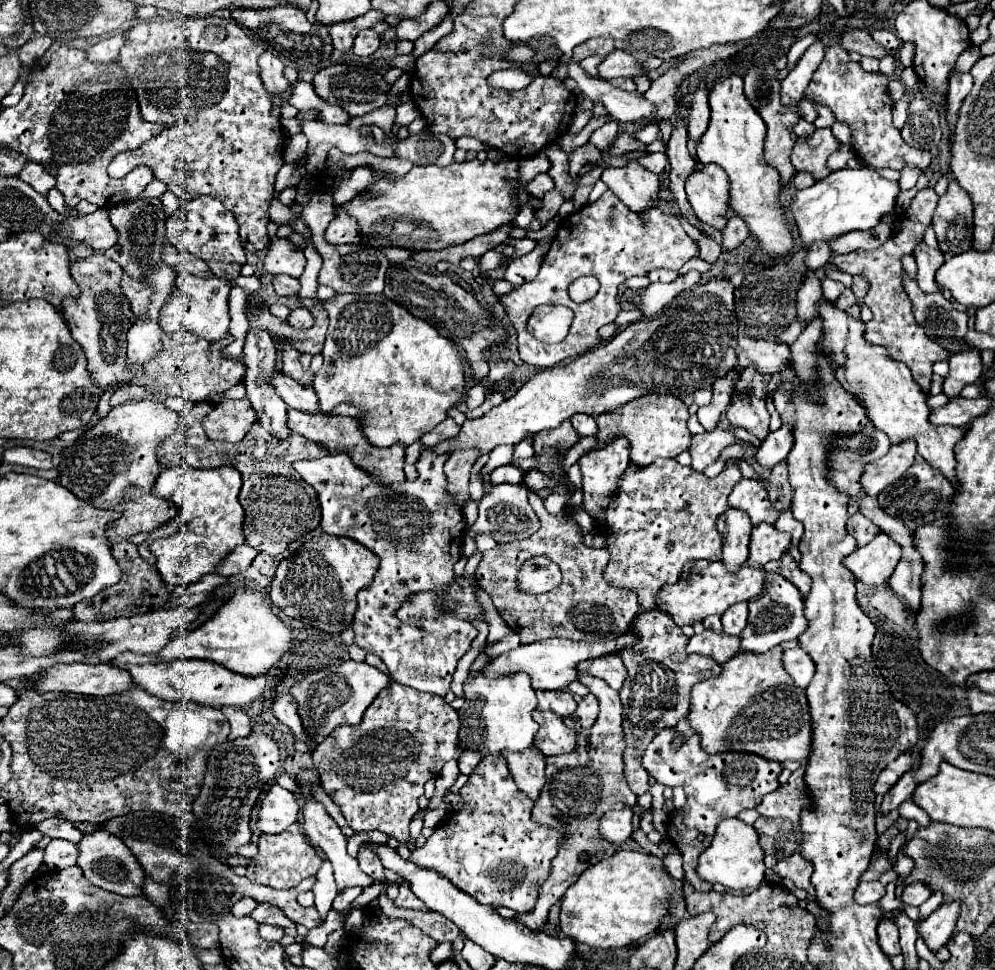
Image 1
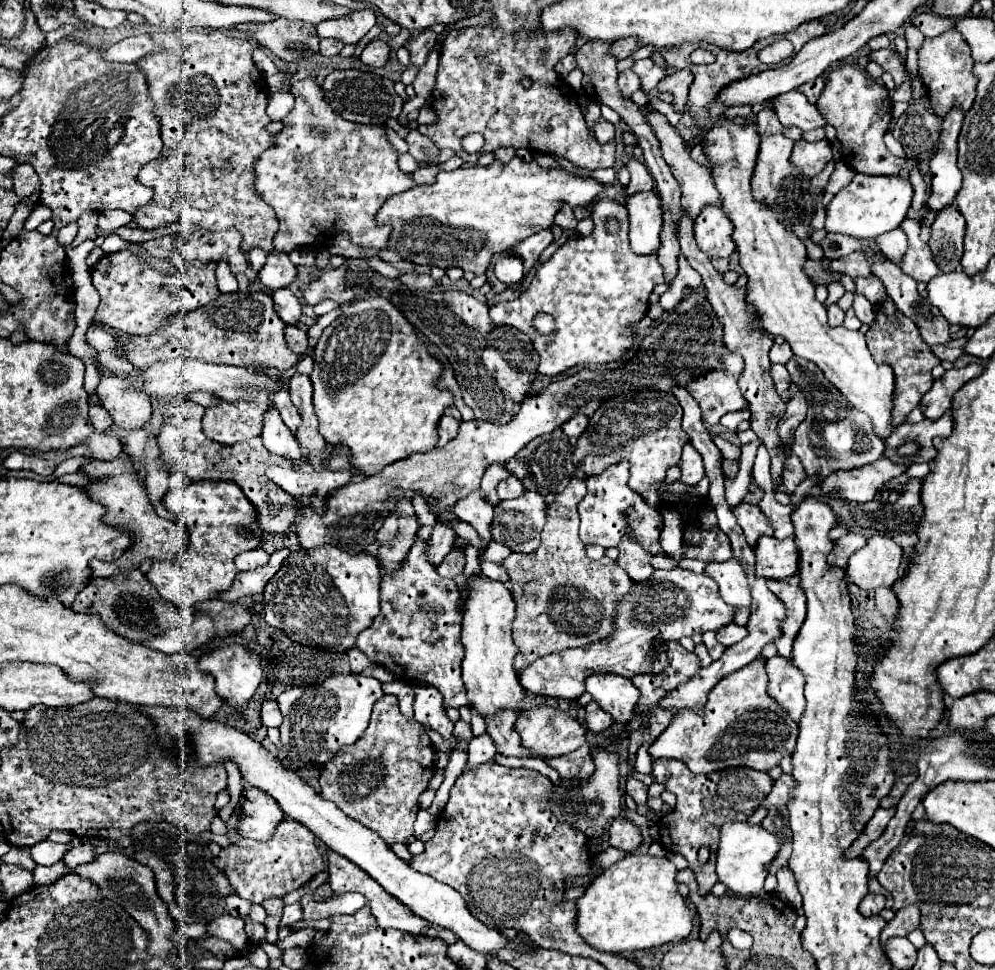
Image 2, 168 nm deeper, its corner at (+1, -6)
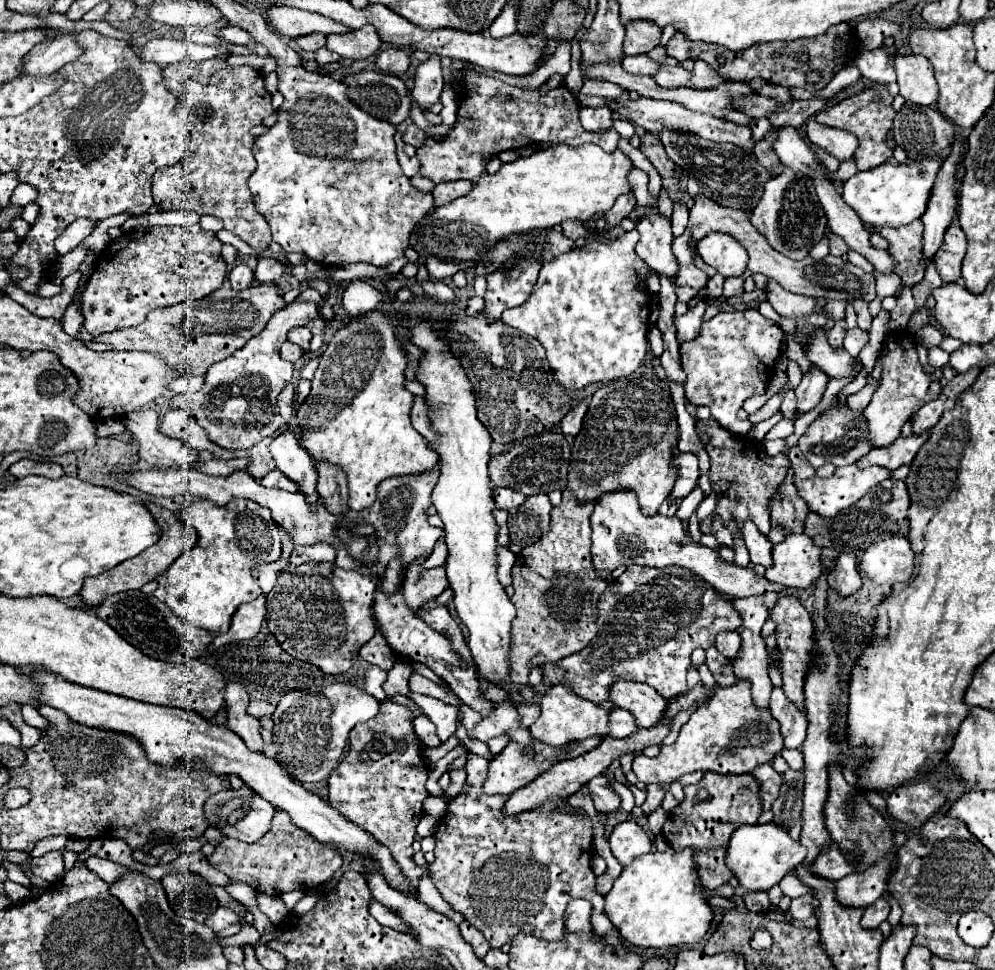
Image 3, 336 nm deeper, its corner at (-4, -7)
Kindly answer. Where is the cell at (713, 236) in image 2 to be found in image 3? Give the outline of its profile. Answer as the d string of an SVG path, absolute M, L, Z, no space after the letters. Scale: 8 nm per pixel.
M712 232L706 238L702 238L696 250L700 258L708 266L716 268L716 272L722 274L724 278L742 276L746 270L748 254L736 240L732 240L730 236L724 236L722 232Z

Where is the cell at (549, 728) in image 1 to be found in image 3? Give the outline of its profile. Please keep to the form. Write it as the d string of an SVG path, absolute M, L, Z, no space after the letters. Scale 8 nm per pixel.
M604 776L592 778L586 786L590 788L590 798L594 800L598 812L610 814L620 810L620 796L612 790L612 786L608 786L608 780Z

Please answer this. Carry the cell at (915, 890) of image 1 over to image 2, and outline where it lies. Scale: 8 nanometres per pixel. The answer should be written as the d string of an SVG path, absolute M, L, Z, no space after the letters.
M905 905L883 927L883 931L881 931L881 943L885 943L889 937L895 937L895 935L909 935L917 925L919 925L919 907Z

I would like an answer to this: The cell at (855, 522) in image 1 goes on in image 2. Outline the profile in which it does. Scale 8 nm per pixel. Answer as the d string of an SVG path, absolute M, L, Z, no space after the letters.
M847 533L845 537L837 539L837 543L835 543L835 547L833 547L831 555L829 555L831 565L837 565L837 567L845 569L849 555L859 551L865 543L867 543L867 539L861 533Z

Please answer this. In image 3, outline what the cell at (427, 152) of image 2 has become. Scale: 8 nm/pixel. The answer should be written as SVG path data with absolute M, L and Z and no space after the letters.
M410 124L406 130L404 130L404 134L402 134L402 140L404 140L404 144L410 144L410 146L414 146L414 148L418 148L418 144L424 144L424 132L416 126L416 124Z

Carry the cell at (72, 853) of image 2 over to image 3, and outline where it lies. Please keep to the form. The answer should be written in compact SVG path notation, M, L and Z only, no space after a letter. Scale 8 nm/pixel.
M90 856L90 858L86 860L86 866L88 866L92 872L100 874L100 878L102 878L104 882L108 882L108 884L114 884L116 880L120 880L120 878L128 872L126 866L120 866L120 864L110 862L110 860L102 860L102 858L98 858L98 856Z

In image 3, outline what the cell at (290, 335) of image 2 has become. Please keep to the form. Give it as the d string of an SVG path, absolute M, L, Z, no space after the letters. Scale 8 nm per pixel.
M284 342L282 344L282 348L280 348L280 358L282 360L296 362L300 356L302 356L302 352L300 352L300 348L296 348L296 344L292 344L292 342Z

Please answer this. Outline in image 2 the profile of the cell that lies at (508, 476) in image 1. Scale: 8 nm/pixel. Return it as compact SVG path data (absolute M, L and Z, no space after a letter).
M511 475L509 479L505 479L505 481L501 481L501 483L497 485L497 495L499 495L499 499L511 499L511 497L519 495L521 491L523 491L523 483L521 483L515 475Z

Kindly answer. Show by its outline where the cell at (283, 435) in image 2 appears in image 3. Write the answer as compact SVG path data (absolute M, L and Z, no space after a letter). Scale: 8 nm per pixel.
M284 430L276 440L272 440L270 454L276 462L276 468L298 486L298 490L306 496L306 500L314 512L316 502L320 500L320 496L316 492L318 472L316 472L314 462L308 456L308 452L304 452L300 448L296 434L290 430Z

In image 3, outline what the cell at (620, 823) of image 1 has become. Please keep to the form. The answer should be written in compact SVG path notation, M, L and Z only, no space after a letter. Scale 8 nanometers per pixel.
M634 820L618 824L612 830L608 842L610 842L610 850L612 850L614 858L622 866L630 864L636 856L646 854L646 852L652 850L652 842L650 842L648 834Z

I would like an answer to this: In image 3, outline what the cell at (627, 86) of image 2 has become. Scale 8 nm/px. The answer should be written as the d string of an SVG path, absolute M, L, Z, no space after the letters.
M640 54L640 56L626 56L622 60L624 70L632 74L656 74L660 70L660 64L654 62L650 56Z

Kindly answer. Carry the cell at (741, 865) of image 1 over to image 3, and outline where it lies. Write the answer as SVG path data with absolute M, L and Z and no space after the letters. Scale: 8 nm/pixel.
M776 822L770 824L756 824L756 826L740 826L730 840L728 846L728 868L740 880L740 886L756 892L756 890L770 890L776 886L790 870L802 864L806 858L806 848L792 840L790 834L778 826Z

